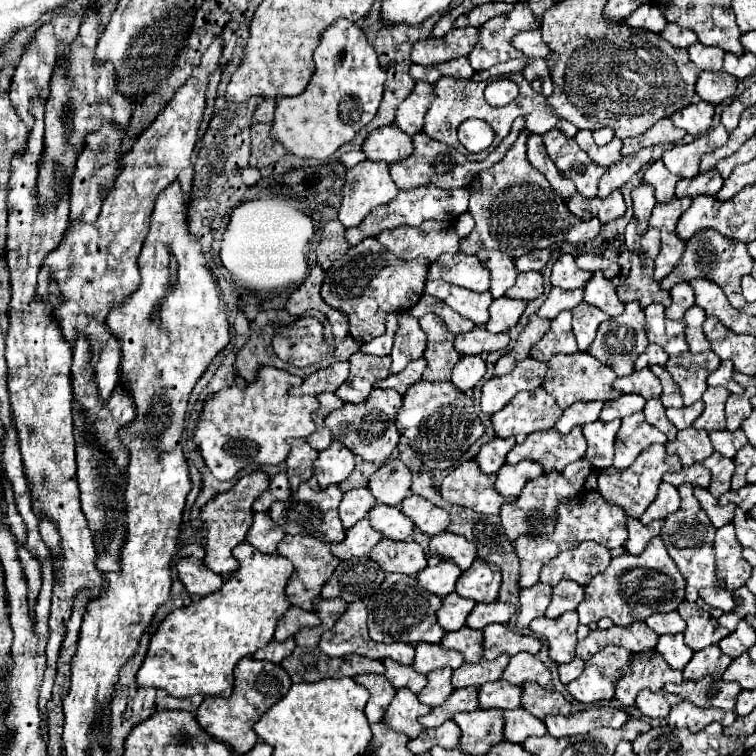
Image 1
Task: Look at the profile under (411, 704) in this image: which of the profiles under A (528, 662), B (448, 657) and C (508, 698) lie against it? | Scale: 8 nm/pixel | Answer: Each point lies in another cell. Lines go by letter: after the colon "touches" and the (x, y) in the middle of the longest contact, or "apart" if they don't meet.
A: apart
B: apart
C: apart

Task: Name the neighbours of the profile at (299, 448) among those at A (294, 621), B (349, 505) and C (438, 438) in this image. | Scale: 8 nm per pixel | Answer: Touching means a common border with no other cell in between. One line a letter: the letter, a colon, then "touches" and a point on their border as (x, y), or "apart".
A: apart
B: apart
C: apart

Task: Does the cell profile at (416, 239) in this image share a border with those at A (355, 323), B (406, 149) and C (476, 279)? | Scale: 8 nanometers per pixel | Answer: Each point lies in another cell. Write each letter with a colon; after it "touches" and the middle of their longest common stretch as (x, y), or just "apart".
A: touches (398, 255)
B: apart
C: touches (444, 253)

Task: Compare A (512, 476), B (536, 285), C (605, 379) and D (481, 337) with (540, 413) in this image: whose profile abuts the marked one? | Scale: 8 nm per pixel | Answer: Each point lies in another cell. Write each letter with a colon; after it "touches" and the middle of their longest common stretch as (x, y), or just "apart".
A: apart
B: apart
C: touches (552, 398)
D: apart

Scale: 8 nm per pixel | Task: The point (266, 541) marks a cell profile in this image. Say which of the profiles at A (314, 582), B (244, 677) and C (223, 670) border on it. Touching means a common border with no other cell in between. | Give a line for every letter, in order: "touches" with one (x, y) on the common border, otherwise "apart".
A: touches (278, 543)
B: apart
C: touches (258, 549)

